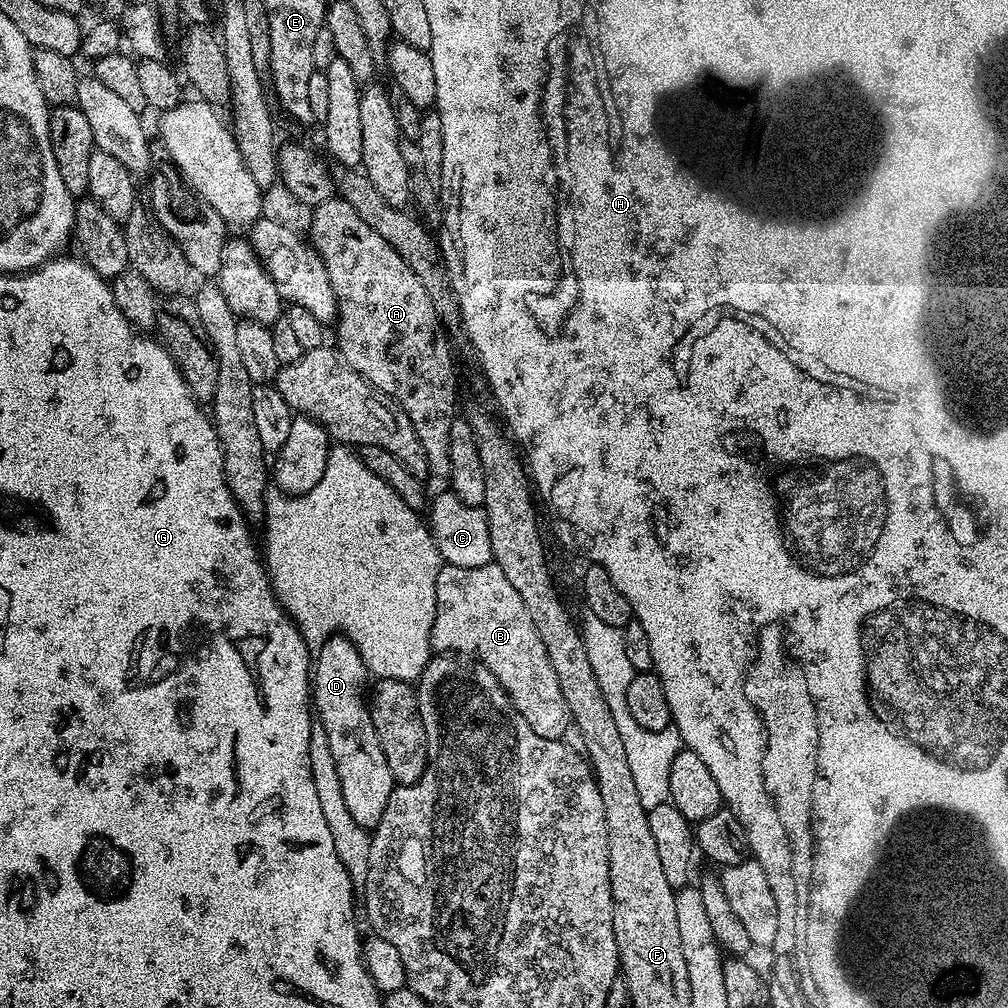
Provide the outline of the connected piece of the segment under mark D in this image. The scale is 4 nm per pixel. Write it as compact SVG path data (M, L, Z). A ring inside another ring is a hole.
M343 634L329 636L319 645L314 656L314 667L310 672L310 703L318 717L318 724L324 727L324 736L328 739L328 752L332 755L334 779L342 782L342 799L346 802L346 810L354 817L358 826L369 830L376 828L382 818L382 810L386 810L386 802L390 802L390 794L394 787L390 762L386 762L386 754L380 745L378 730L374 730L374 718L370 707L370 696L364 692L364 683L370 680L367 666L362 662L362 654Z

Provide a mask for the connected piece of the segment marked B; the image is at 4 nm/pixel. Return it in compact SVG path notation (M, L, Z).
M495 562L486 566L441 563L436 583L436 613L432 627L432 652L459 654L489 668L511 698L512 705L530 722L541 738L563 740L572 716L568 713L558 674L550 666L546 646L510 578Z

